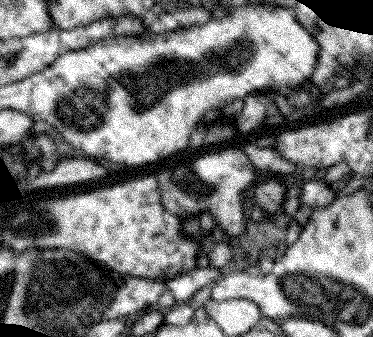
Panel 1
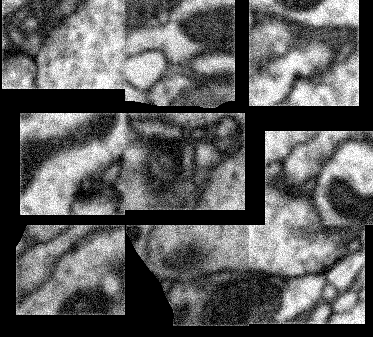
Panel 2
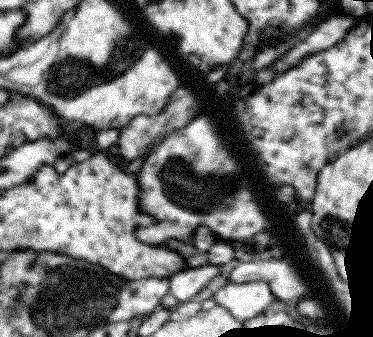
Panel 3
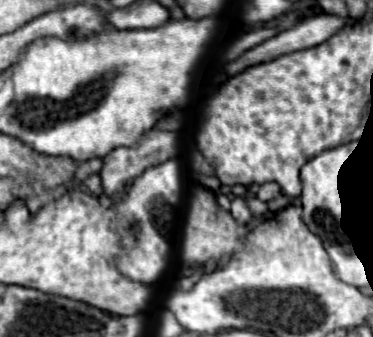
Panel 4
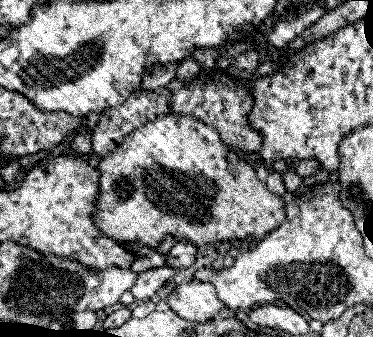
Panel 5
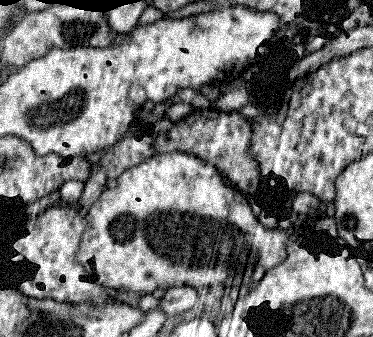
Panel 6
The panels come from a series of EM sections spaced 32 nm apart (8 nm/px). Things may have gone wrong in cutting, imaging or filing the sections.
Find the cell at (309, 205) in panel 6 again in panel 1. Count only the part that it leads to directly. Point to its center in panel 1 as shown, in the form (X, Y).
(340, 172)

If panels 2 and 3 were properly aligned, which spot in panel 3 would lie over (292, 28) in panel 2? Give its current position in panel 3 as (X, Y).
(46, 114)

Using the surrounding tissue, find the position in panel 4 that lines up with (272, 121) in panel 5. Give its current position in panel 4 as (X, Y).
(224, 145)

